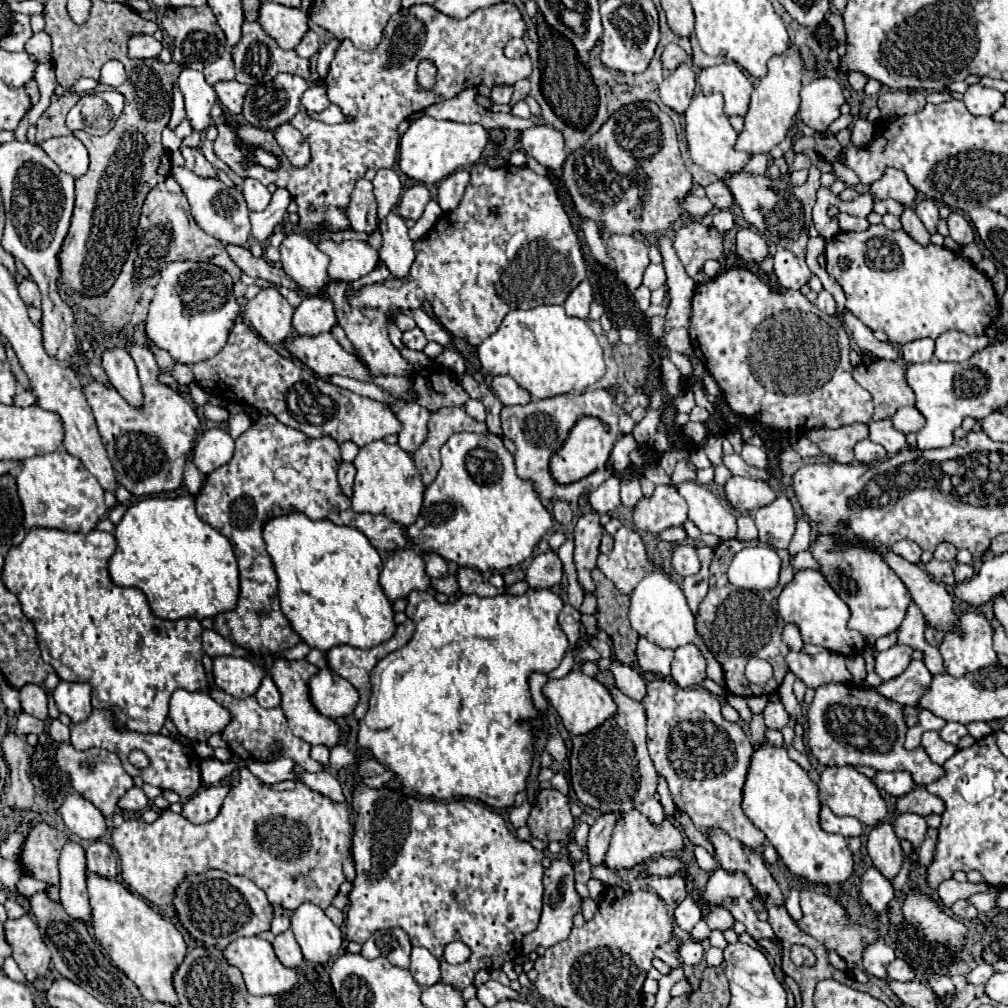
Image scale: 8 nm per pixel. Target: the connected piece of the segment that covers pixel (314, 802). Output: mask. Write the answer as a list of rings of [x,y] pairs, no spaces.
[[[240,776],[238,784],[228,792],[220,814],[206,824],[188,824],[182,814],[162,812],[160,818],[152,824],[142,820],[126,820],[122,826],[112,832],[112,846],[118,852],[122,864],[124,882],[144,896],[148,902],[156,904],[164,910],[164,914],[174,916],[172,908],[172,892],[176,884],[188,872],[206,872],[210,868],[224,870],[228,874],[240,874],[250,878],[258,888],[266,892],[268,902],[274,906],[282,906],[286,910],[296,910],[298,906],[310,902],[318,908],[326,910],[334,896],[340,890],[340,884],[346,880],[342,874],[342,860],[348,856],[350,848],[350,818],[346,804],[334,804],[326,796],[312,792],[304,784],[296,784],[294,790],[272,790],[256,776]]]

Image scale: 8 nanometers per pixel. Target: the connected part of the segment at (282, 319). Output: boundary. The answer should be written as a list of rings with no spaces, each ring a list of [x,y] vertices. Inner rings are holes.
[[[276,286],[262,288],[244,308],[246,320],[268,344],[282,344],[288,336],[292,336],[292,314],[294,308]]]

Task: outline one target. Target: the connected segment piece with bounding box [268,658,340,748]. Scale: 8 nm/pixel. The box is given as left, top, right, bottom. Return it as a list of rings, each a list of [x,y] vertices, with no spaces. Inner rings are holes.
[[[280,658],[280,660],[276,660],[276,662],[270,666],[268,674],[270,674],[270,678],[276,682],[276,686],[278,686],[280,694],[282,694],[282,710],[284,710],[284,714],[286,714],[286,718],[288,718],[288,724],[290,724],[292,732],[294,732],[296,736],[300,736],[302,740],[306,740],[308,744],[312,744],[312,746],[324,744],[324,746],[332,748],[332,746],[336,746],[336,742],[338,742],[340,730],[338,730],[338,726],[334,724],[334,720],[318,714],[318,712],[312,708],[310,696],[308,696],[308,684],[306,684],[306,682],[310,680],[312,674],[316,674],[316,670],[318,670],[318,668],[312,666],[312,664],[308,664],[306,660],[288,662],[288,660],[282,660],[282,658]]]

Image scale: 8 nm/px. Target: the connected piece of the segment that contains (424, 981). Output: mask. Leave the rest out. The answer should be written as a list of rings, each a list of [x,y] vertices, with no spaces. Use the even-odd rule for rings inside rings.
[[[412,948],[410,974],[420,986],[432,986],[440,980],[440,960],[426,948]]]

